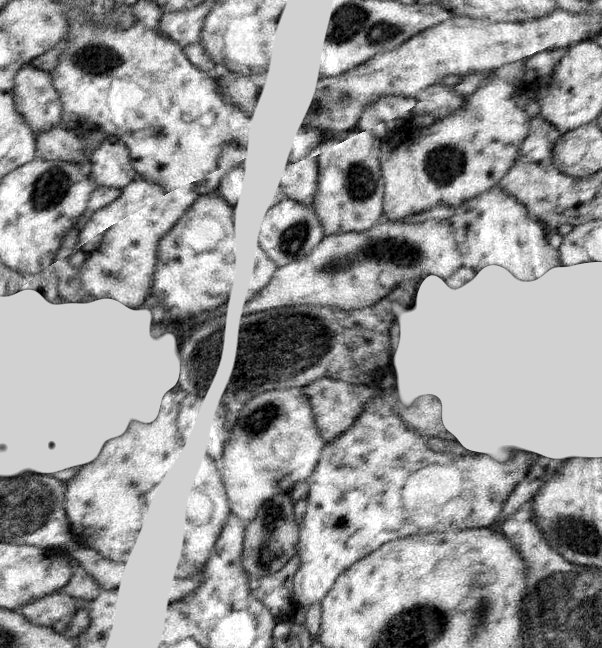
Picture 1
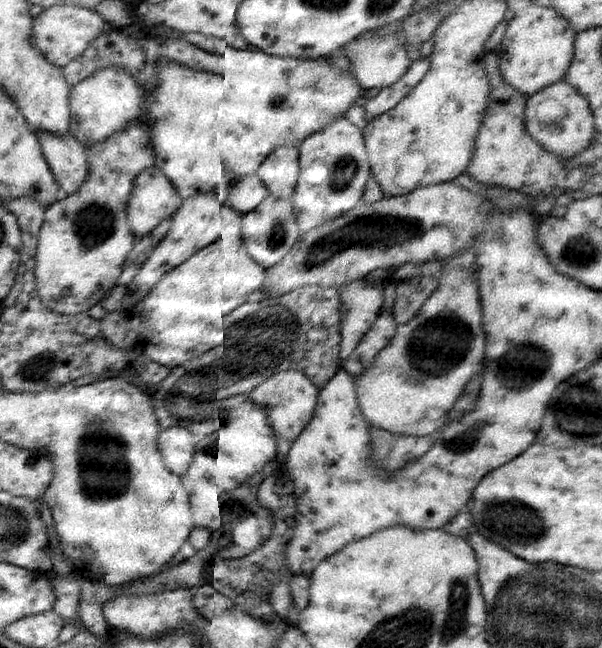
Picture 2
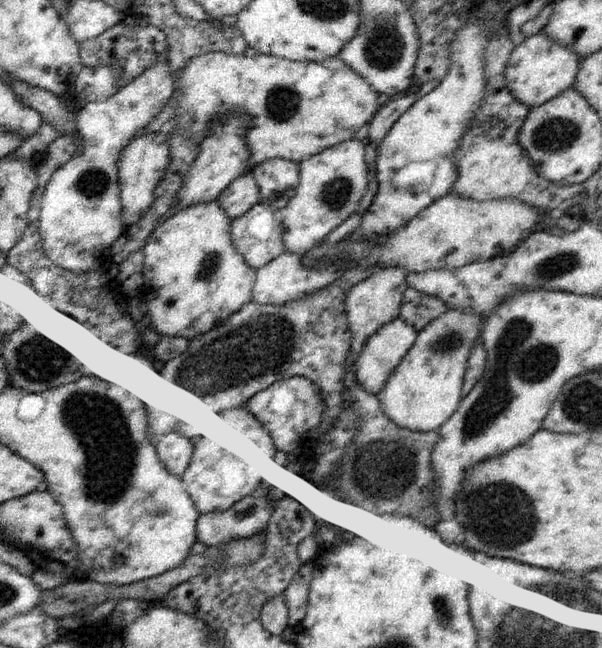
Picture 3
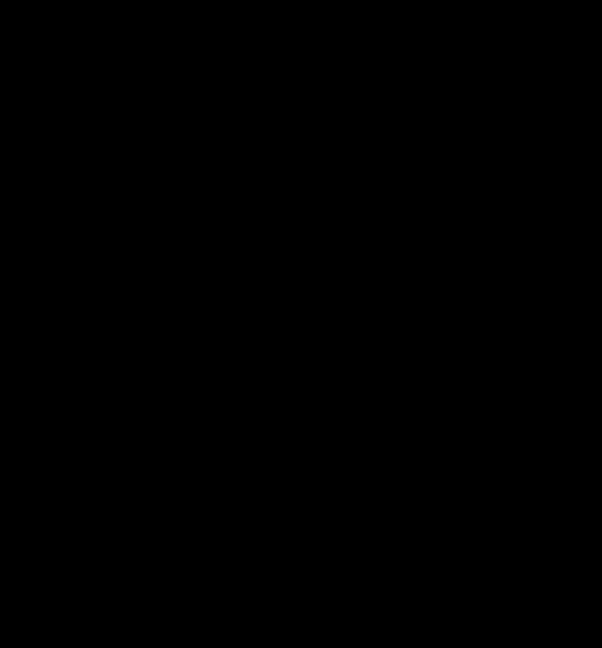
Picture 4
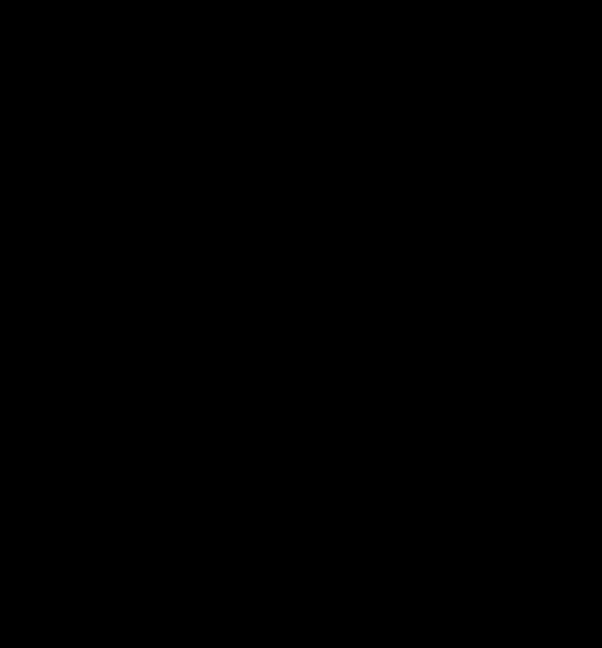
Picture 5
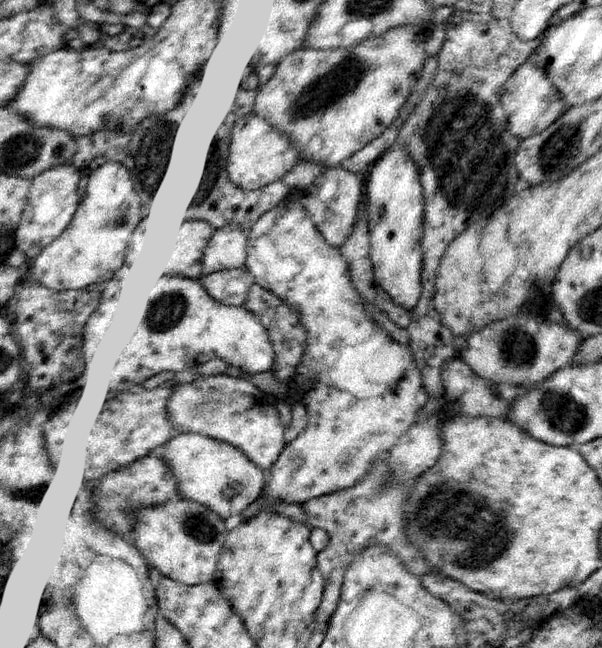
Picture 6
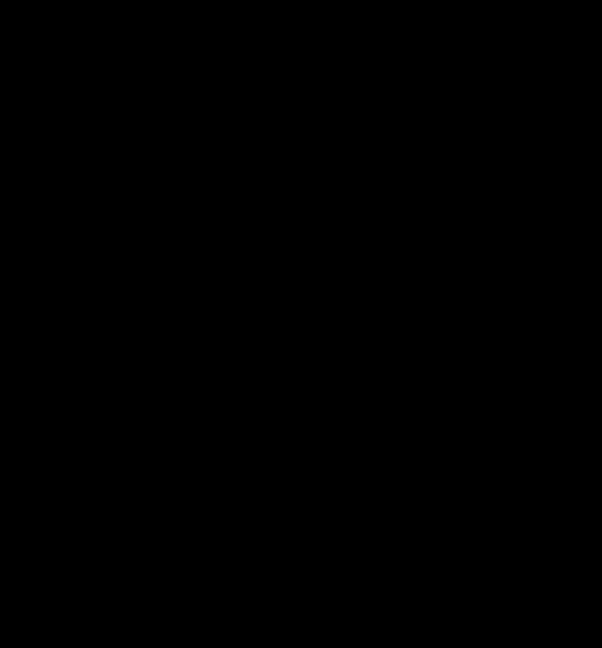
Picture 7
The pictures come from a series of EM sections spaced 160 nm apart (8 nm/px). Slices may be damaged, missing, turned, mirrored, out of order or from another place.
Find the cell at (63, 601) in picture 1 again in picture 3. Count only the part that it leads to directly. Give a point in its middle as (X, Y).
(31, 633)

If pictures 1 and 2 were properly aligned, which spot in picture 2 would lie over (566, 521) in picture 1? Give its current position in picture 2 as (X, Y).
(523, 518)

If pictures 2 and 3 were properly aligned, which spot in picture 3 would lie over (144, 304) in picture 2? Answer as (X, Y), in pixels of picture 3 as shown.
(148, 265)

